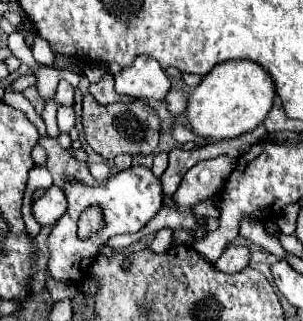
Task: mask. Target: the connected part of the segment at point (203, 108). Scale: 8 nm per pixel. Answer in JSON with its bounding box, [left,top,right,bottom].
[184,61,274,141]

